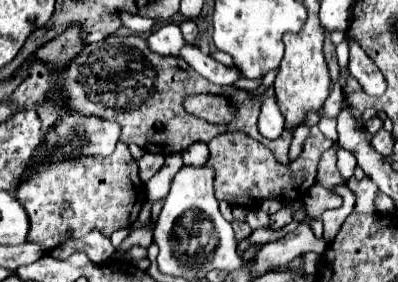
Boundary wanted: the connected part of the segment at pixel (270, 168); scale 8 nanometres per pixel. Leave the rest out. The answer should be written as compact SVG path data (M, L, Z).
M313 126L309 130L309 136L307 140L303 142L303 150L299 154L299 170L291 170L289 166L281 166L275 158L273 158L273 152L269 152L261 142L253 140L251 136L243 134L243 132L231 132L231 134L221 134L217 138L213 138L209 142L209 160L207 164L215 170L217 178L215 178L215 196L217 200L225 200L229 202L231 206L249 206L251 208L251 202L263 202L267 198L277 198L281 202L287 202L287 200L293 200L297 194L295 192L307 192L307 188L311 188L315 184L315 176L317 176L317 164L319 164L319 158L325 150L329 150L333 146L333 142L329 138L325 138L321 134L321 130L317 126Z

